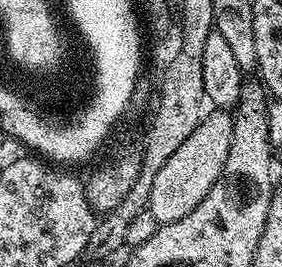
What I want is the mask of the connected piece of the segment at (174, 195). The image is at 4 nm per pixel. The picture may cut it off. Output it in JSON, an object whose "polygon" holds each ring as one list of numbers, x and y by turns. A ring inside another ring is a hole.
{"polygon":[[212,108,204,112,201,123,165,163,161,163,161,171,153,179,153,191,147,196,147,209,156,217,159,225,168,225,174,221,185,219,193,207,209,195,213,183,221,175,225,167,225,159,229,159,229,151,233,143,234,116,228,110]]}

